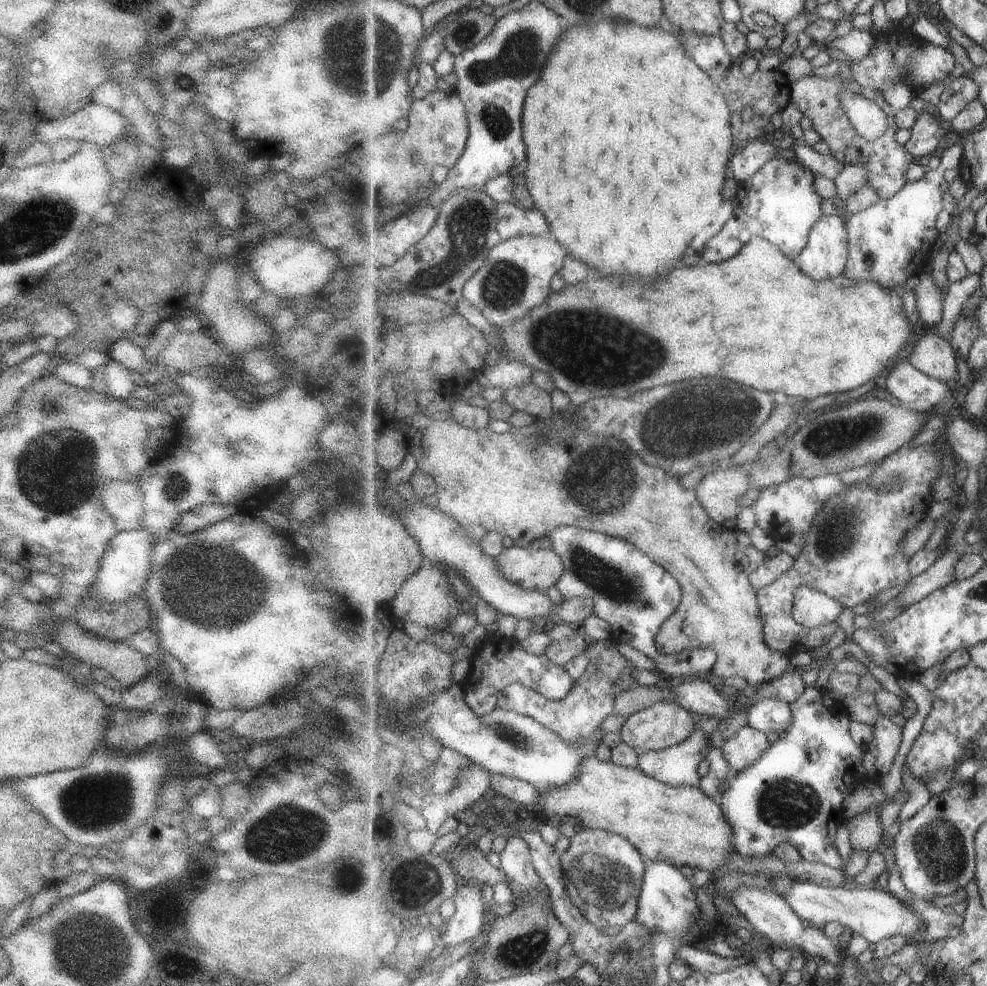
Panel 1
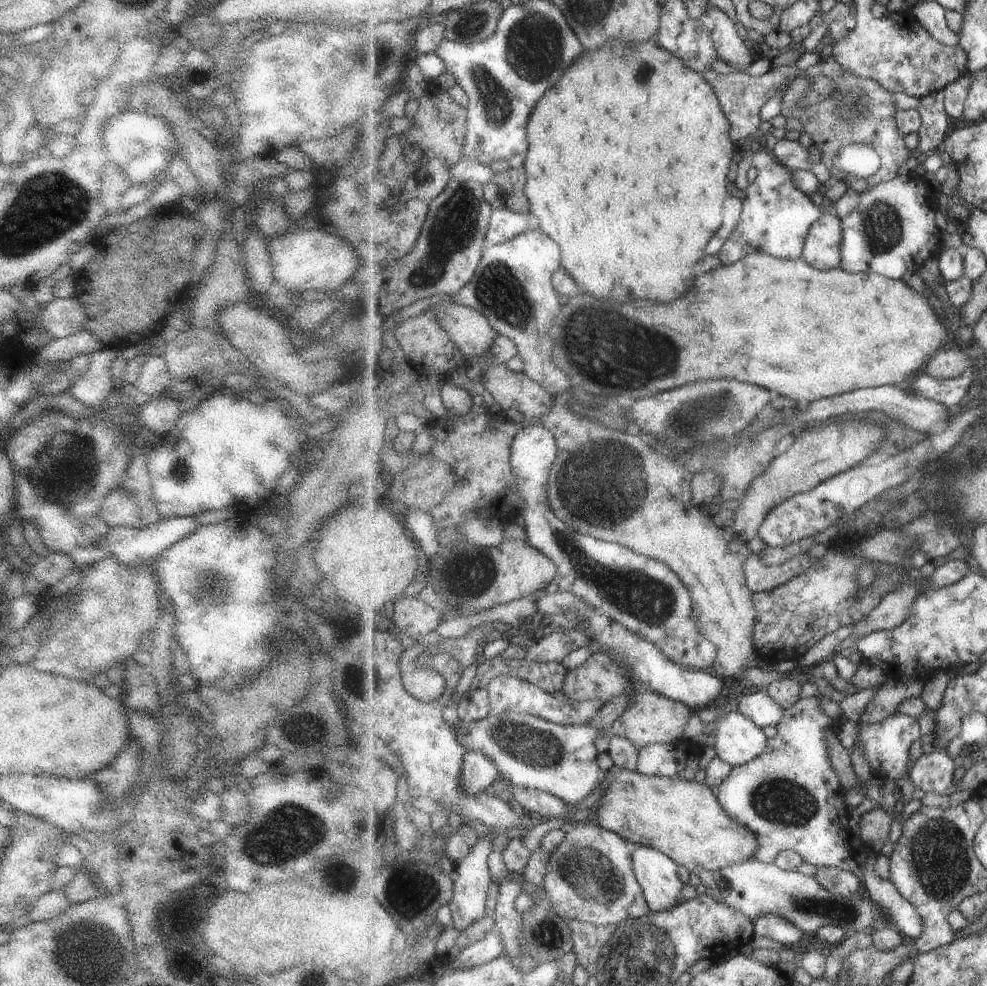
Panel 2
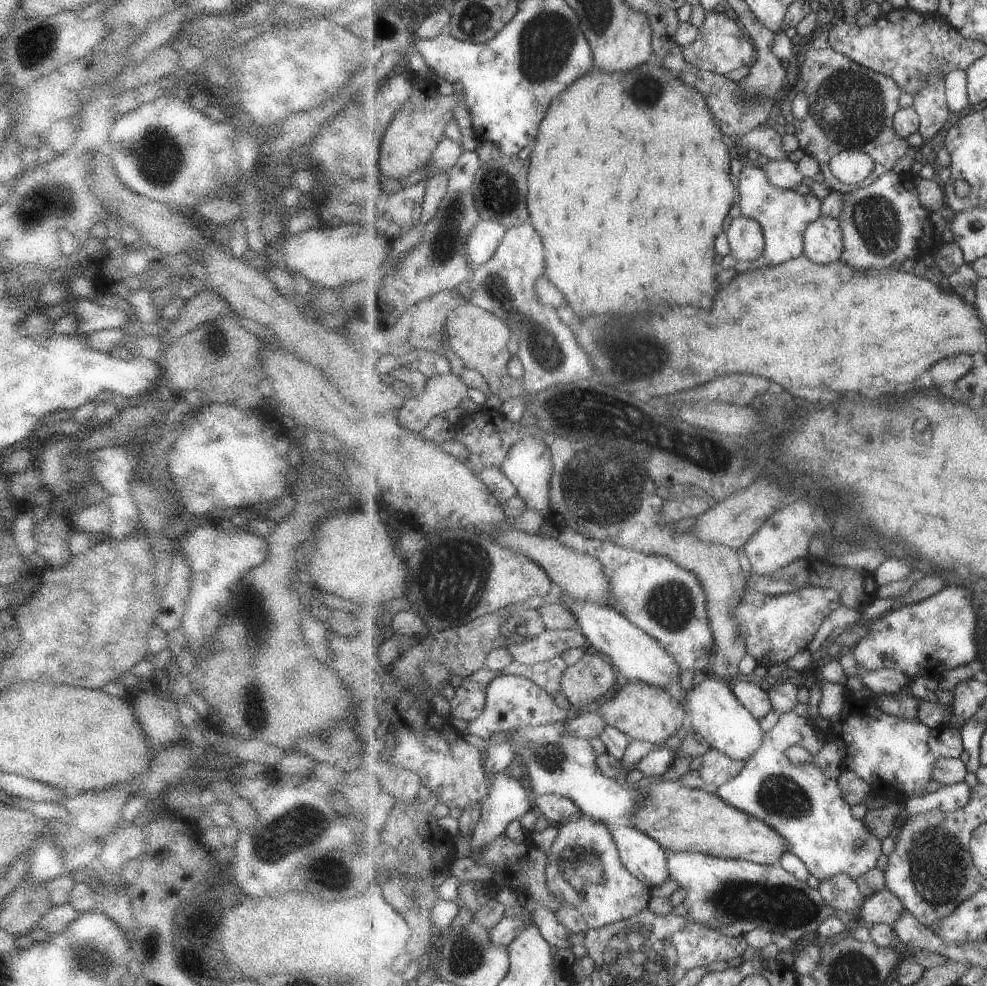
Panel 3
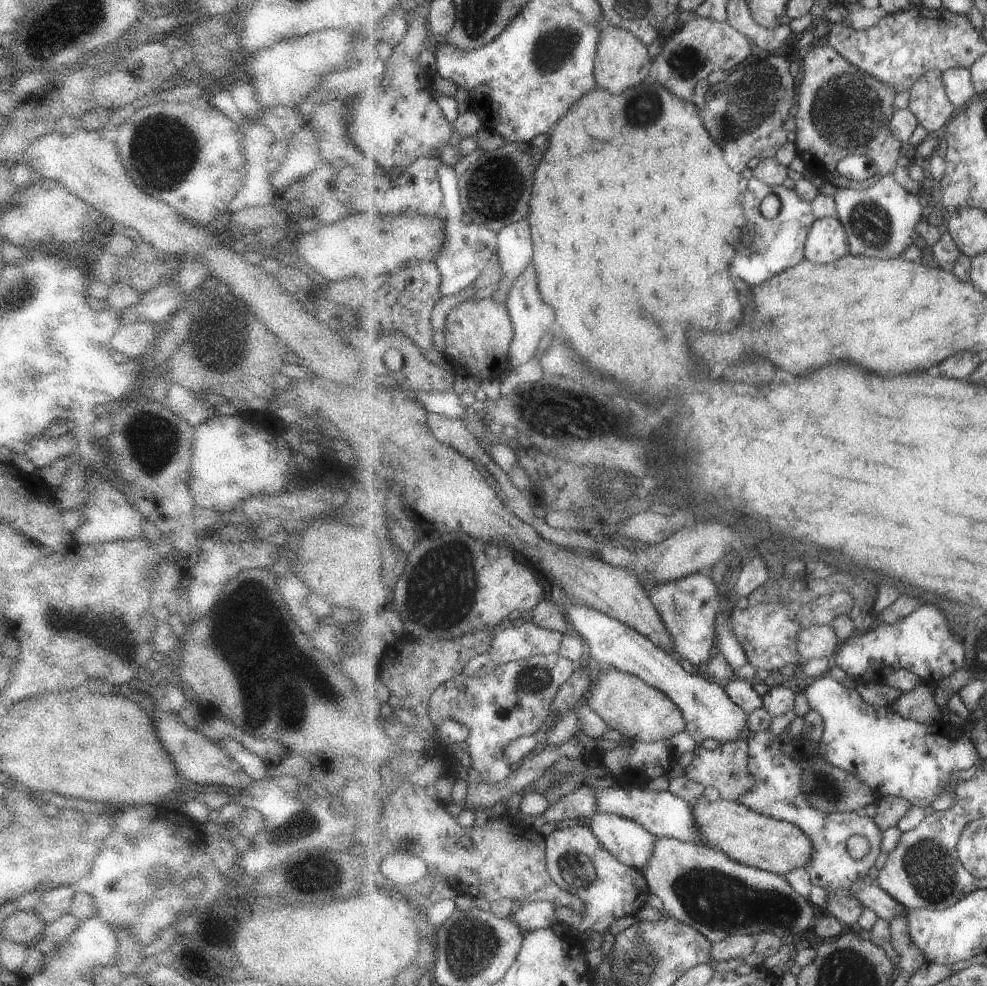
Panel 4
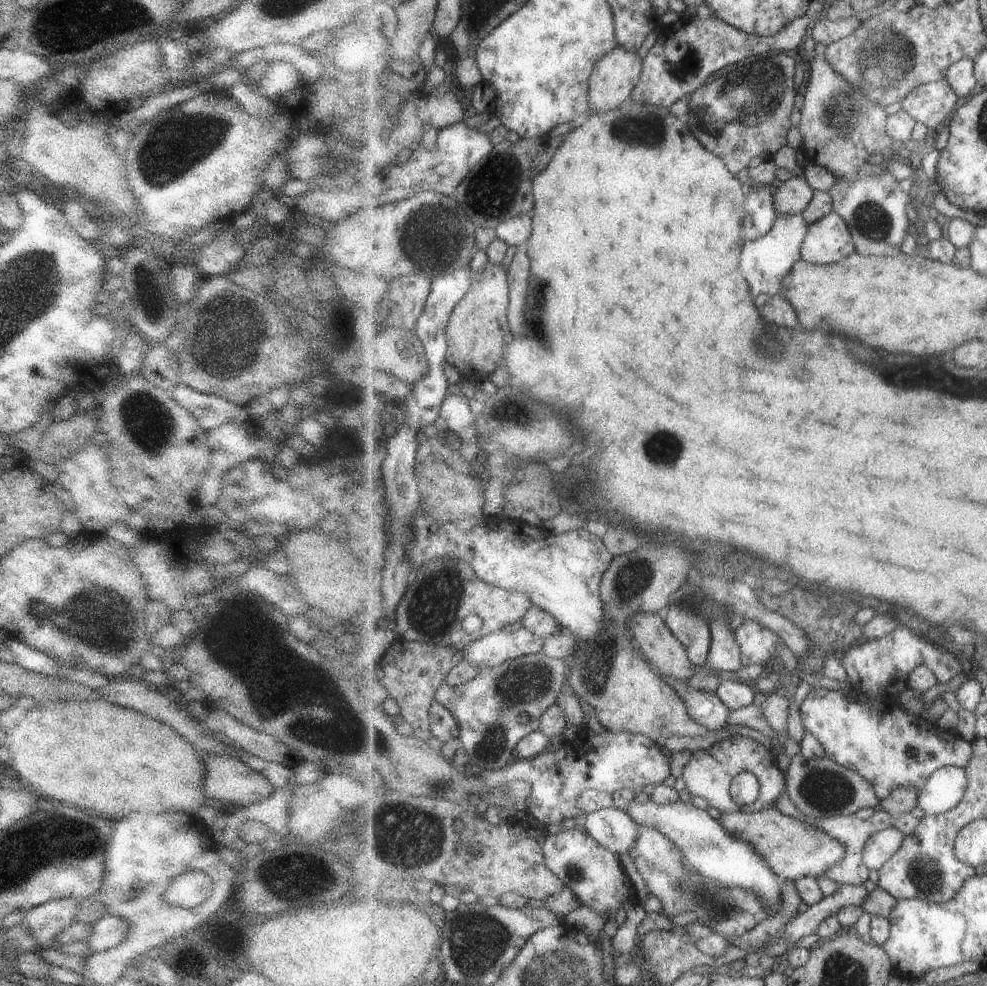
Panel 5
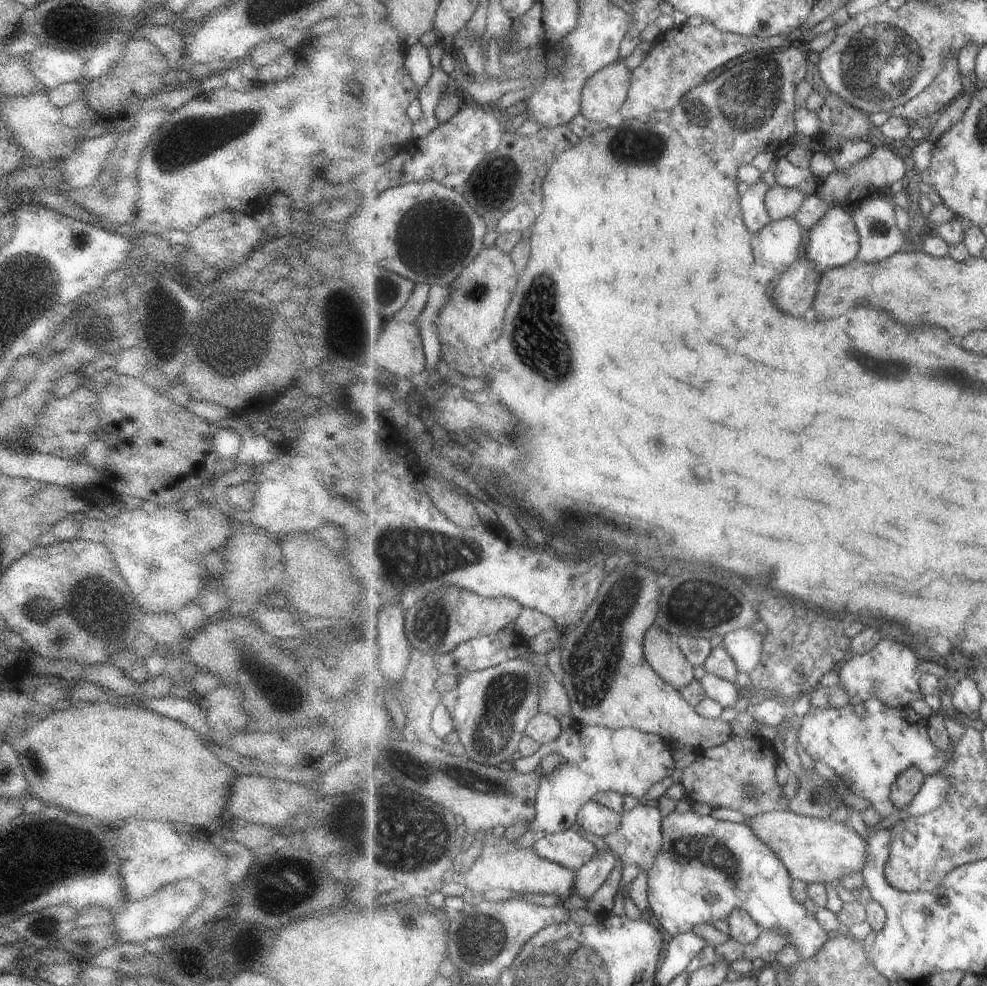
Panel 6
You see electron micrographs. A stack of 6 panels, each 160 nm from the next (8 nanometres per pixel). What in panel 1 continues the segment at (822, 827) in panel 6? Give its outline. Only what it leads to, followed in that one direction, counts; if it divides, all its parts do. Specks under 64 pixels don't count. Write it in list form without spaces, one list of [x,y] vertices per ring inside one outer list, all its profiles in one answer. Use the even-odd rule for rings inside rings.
[[[593,754],[584,760],[582,767],[580,768],[579,776],[576,780],[573,779],[570,784],[566,784],[563,788],[556,788],[553,790],[547,790],[547,792],[541,792],[543,792],[543,794],[537,808],[546,813],[548,816],[559,816],[563,821],[568,819],[573,820],[578,824],[578,826],[583,826],[589,829],[603,829],[618,835],[626,836],[639,849],[639,852],[642,853],[644,857],[652,861],[665,861],[674,864],[679,868],[681,868],[681,866],[689,866],[694,869],[703,869],[707,870],[712,875],[715,875],[723,869],[723,866],[726,866],[728,856],[735,851],[734,844],[732,843],[732,831],[730,830],[730,824],[724,820],[721,802],[718,803],[710,796],[707,796],[707,793],[704,793],[700,787],[671,786],[657,780],[655,777],[649,776],[639,767],[624,767],[615,764],[611,760],[602,761],[599,757]]]

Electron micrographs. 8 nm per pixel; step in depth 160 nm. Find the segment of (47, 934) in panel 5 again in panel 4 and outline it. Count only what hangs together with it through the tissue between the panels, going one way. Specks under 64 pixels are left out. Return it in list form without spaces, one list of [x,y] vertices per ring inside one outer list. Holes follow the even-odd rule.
[[[74,885],[47,889],[33,905],[32,909],[44,920],[45,924],[53,922],[69,910],[74,891]]]

